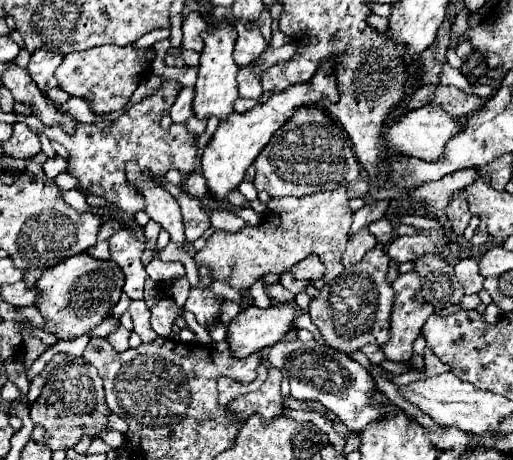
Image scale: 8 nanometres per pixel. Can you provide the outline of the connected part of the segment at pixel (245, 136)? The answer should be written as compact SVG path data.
M335 60L323 62L319 66L319 70L315 72L315 76L311 78L311 82L295 84L295 86L287 88L285 92L273 94L267 102L257 104L255 108L251 108L245 114L233 112L227 120L221 120L211 142L205 146L205 152L201 158L203 176L207 180L207 186L213 194L213 198L223 200L223 198L227 198L227 194L231 190L235 190L239 186L239 182L245 176L245 170L255 162L261 148L267 146L271 136L293 116L295 108L313 106L321 100L339 102L339 90L337 90L337 78L335 78Z

